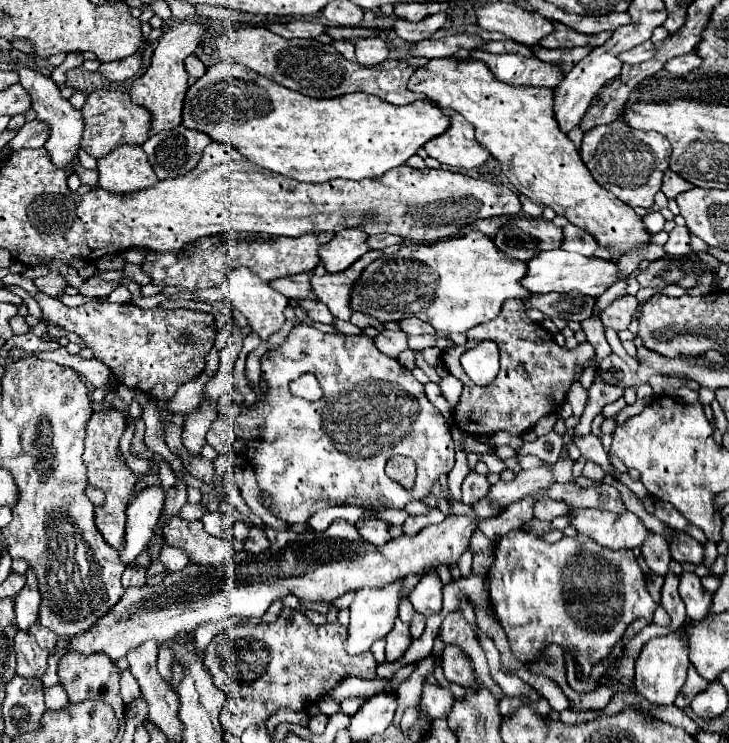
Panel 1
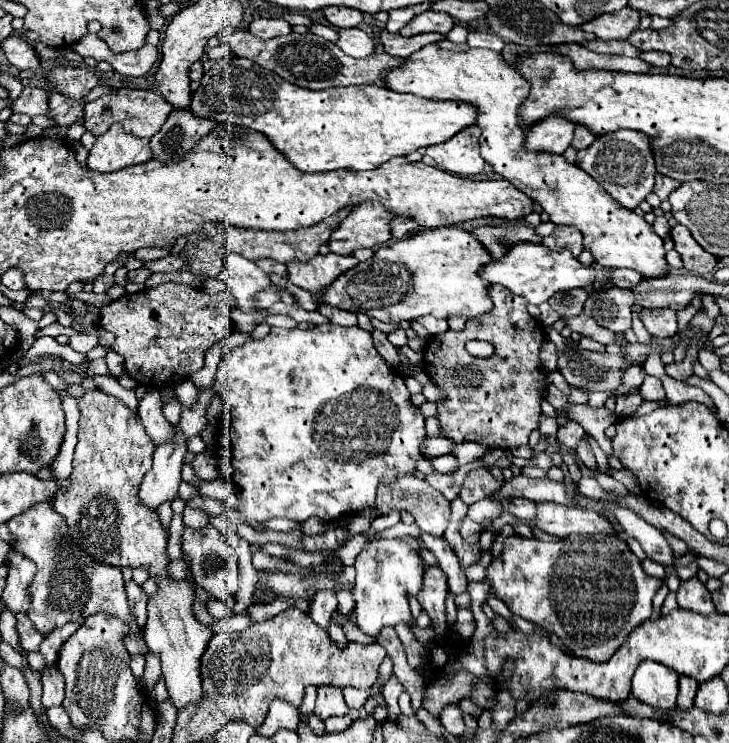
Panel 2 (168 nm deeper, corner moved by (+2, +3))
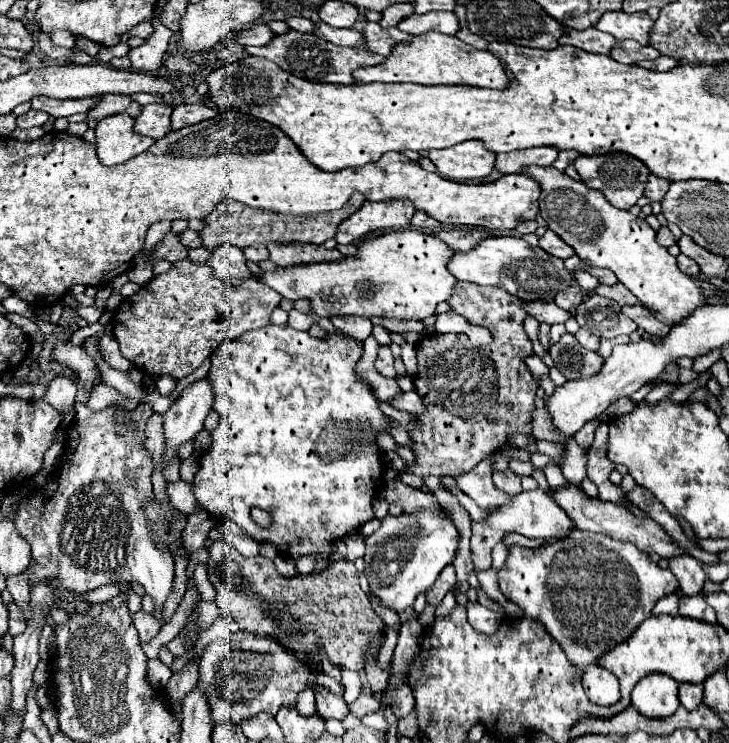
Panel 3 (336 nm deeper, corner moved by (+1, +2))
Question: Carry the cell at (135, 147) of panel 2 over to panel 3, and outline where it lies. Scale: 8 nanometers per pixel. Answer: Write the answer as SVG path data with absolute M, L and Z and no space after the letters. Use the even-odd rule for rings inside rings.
M127 113L109 115L97 123L97 155L103 165L125 163L153 145L153 139L137 135L133 125L135 119Z

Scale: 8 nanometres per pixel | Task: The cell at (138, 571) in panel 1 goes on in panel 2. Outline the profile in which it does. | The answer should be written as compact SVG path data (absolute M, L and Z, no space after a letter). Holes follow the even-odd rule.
M130 580L130 582L126 584L126 594L128 594L130 610L134 612L134 616L136 616L136 620L138 620L138 626L144 628L144 624L146 624L146 604L148 604L146 592L142 590L140 584L136 584L134 580Z

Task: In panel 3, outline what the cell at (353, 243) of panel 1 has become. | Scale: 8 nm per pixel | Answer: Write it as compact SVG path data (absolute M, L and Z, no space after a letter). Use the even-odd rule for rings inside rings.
M365 201L365 205L351 217L341 221L335 233L337 243L355 243L363 235L375 229L401 229L409 227L415 215L415 205L411 201Z

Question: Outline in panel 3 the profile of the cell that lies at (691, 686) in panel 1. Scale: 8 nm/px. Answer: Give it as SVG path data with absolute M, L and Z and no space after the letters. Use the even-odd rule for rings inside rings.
M681 683L679 685L679 701L685 709L697 709L703 701L703 685Z

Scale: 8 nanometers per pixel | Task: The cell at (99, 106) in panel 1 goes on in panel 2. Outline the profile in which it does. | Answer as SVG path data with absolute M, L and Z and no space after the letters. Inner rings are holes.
M118 88L118 90L110 90L108 94L100 96L94 102L88 102L84 106L84 128L88 132L92 132L94 136L104 134L112 124L122 124L124 130L132 136L138 138L152 138L162 124L166 122L168 114L172 112L172 106L158 94L152 90L132 90L132 88Z

